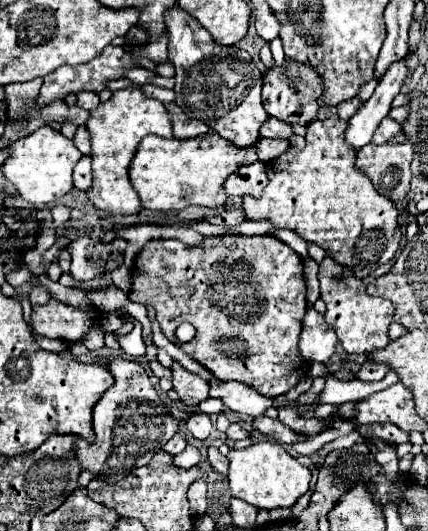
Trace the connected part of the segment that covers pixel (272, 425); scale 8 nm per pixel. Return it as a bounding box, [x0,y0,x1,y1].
[254,416,308,444]

